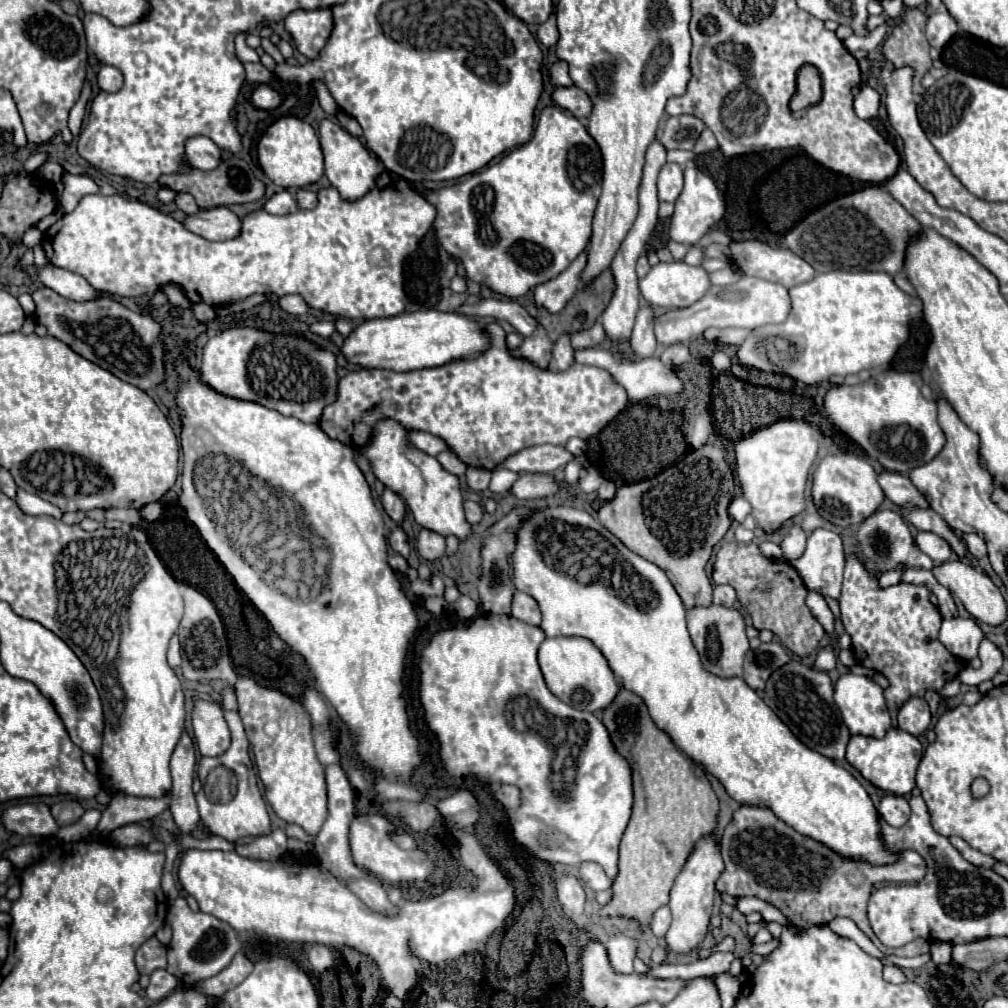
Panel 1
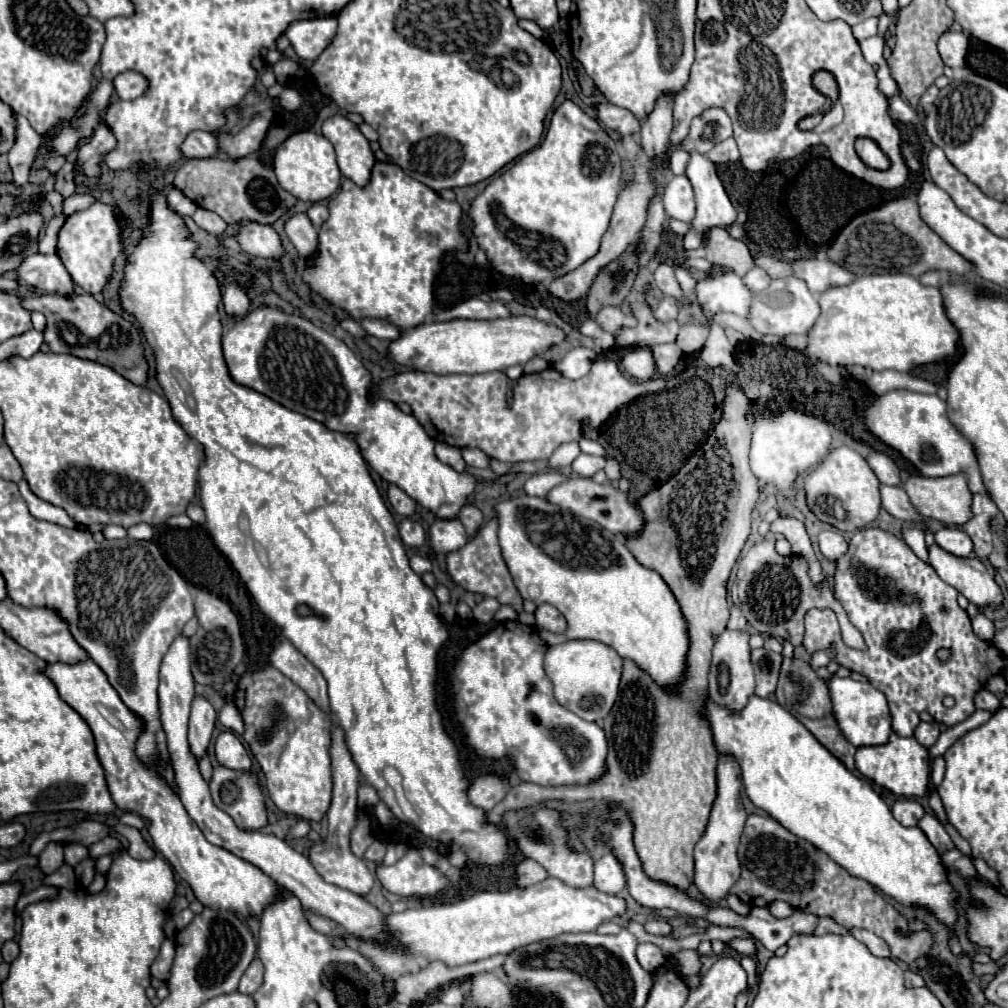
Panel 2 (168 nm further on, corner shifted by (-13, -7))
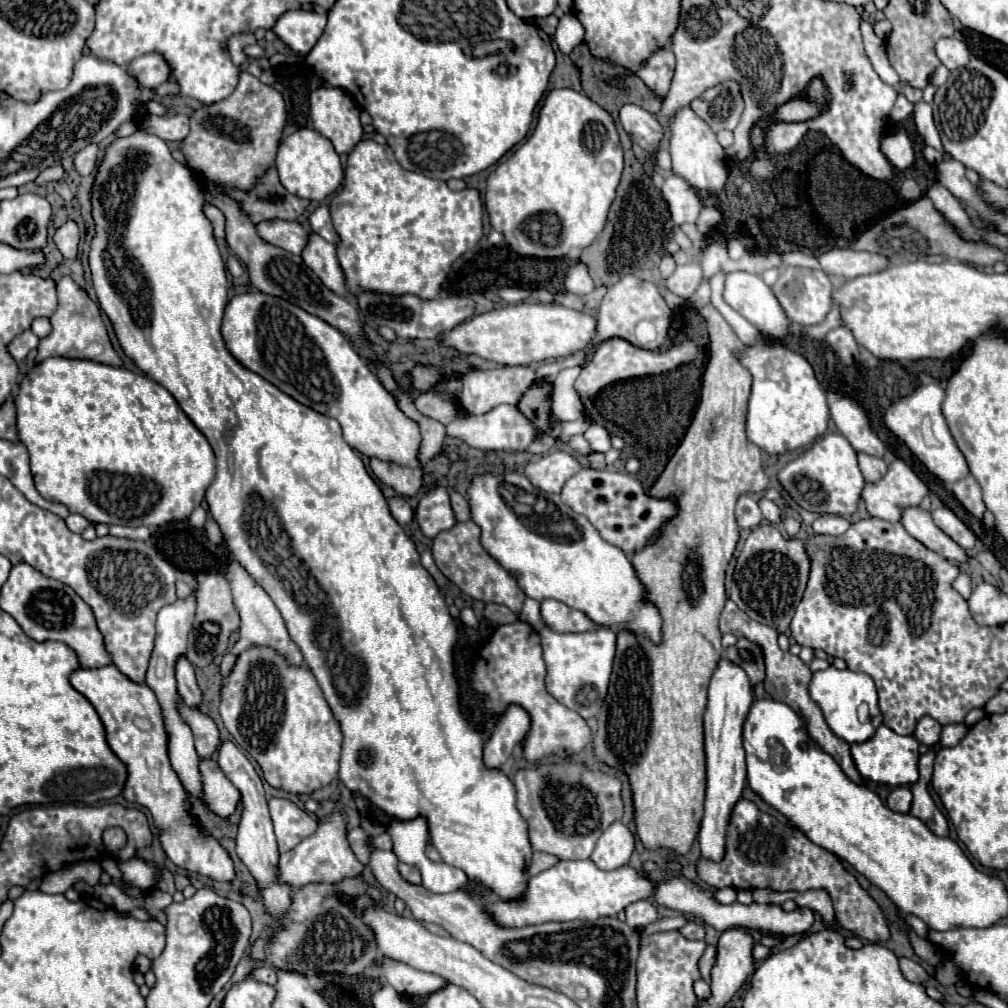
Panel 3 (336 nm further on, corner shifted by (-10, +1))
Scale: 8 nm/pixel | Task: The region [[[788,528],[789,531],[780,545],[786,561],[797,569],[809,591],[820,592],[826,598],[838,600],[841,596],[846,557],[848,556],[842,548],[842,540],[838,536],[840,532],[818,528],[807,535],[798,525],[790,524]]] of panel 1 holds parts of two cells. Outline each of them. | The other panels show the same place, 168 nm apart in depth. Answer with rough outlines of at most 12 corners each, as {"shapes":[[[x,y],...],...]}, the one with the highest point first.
{"shapes":[[[790,524],[780,545],[786,561],[799,558],[807,534]],[[814,530],[789,560],[809,591],[838,600],[847,552],[838,531]]]}

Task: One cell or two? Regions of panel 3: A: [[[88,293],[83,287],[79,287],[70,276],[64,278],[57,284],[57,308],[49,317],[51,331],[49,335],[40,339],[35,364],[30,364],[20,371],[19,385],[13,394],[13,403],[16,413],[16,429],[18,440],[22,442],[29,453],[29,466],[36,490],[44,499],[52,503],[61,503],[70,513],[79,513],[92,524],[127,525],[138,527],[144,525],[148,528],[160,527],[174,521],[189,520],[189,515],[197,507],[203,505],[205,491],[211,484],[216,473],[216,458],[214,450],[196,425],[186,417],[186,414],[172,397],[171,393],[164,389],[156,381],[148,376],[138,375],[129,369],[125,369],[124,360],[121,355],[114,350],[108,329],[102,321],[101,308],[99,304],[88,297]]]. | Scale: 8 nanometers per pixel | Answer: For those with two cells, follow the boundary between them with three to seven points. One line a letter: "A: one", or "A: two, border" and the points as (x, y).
A: two, border (35, 362), (58, 355), (87, 358), (121, 366)

